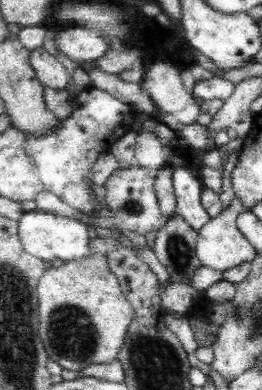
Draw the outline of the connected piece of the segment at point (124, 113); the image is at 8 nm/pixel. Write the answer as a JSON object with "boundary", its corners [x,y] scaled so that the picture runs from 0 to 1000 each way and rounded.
{"boundary":[[[344,223],[298,241],[275,269],[275,287],[256,305],[229,310],[221,338],[198,338],[183,349],[164,349],[137,362],[130,349],[99,346],[103,390],[111,400],[126,400],[137,413],[145,449],[156,467],[168,469],[172,487],[198,490],[221,508],[233,508],[260,528],[282,538],[317,531],[328,521],[328,485],[313,482],[313,464],[302,451],[340,428],[340,446],[351,446],[351,426],[374,408],[382,395],[424,377],[462,354],[469,344],[508,333],[511,303],[519,303],[523,282],[508,269],[481,267],[431,244]]]}

